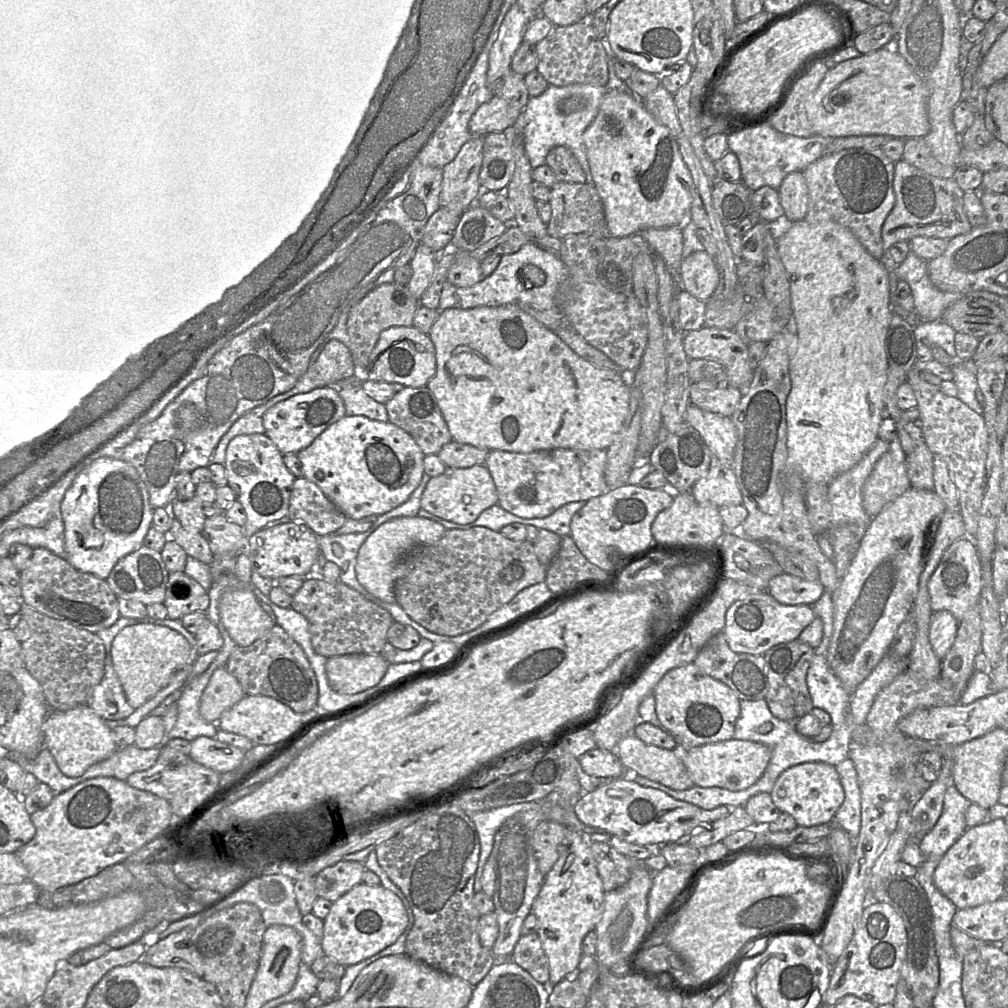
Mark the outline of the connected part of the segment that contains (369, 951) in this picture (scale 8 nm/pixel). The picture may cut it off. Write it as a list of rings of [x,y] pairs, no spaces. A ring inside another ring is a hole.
[[[360,883],[332,903],[324,921],[321,938],[324,955],[347,967],[374,956],[389,947],[408,926],[408,915],[400,900],[382,885]]]

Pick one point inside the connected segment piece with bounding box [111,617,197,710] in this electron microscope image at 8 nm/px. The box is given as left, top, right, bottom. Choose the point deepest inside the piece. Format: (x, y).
(144, 656)

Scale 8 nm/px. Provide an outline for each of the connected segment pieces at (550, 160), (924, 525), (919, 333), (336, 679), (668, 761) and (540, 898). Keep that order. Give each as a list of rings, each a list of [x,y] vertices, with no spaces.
[[[565,146],[553,147],[546,156],[546,164],[557,179],[568,183],[585,183],[585,173],[570,149]]]
[[[910,487],[872,518],[847,572],[841,578],[838,588],[831,593],[834,613],[833,633],[825,657],[830,669],[850,693],[869,676],[889,652],[899,625],[909,617],[923,568],[926,531],[930,523],[946,510],[944,502],[934,490]]]
[[[941,320],[919,321],[914,327],[914,338],[921,339],[926,346],[938,345],[949,356],[956,357],[954,338],[956,331]]]
[[[346,654],[327,658],[325,669],[334,691],[353,695],[376,686],[388,665],[381,654]]]
[[[634,734],[623,737],[616,755],[626,769],[674,790],[685,790],[694,783],[677,751],[646,744]]]
[[[572,832],[572,841],[567,848],[565,852],[563,852],[556,863],[553,865],[552,869],[546,874],[544,878],[543,885],[535,899],[532,905],[532,911],[536,918],[537,918],[537,934],[541,940],[544,952],[547,956],[548,963],[549,963],[549,973],[550,973],[550,978],[549,981],[555,986],[556,984],[560,983],[562,980],[566,978],[568,974],[573,972],[581,959],[582,956],[582,951],[581,951],[581,944],[582,940],[584,937],[589,933],[590,931],[594,931],[594,928],[604,910],[604,895],[605,891],[603,889],[602,881],[598,875],[597,867],[596,867],[596,862],[593,856],[593,853],[590,849],[590,847],[587,845],[587,841],[590,841],[589,839],[589,834],[581,833],[581,832]]]

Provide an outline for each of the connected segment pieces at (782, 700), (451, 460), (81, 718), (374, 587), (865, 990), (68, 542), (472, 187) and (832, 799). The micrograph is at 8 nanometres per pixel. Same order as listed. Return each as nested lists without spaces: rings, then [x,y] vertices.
[[[798,638],[788,643],[778,644],[762,655],[767,665],[769,683],[765,701],[772,714],[778,719],[796,721],[814,708],[806,682],[814,650]]]
[[[451,440],[442,446],[437,456],[448,468],[470,468],[474,465],[485,465],[488,453],[487,449]]]
[[[87,705],[66,711],[51,710],[43,723],[44,746],[51,752],[59,770],[67,777],[81,776],[90,766],[109,758],[119,748],[112,729]]]
[[[419,516],[397,517],[381,524],[359,548],[355,564],[358,582],[383,603],[397,603],[393,581],[396,564],[413,549],[432,545],[439,541],[445,530],[441,524]]]
[[[869,900],[851,941],[831,968],[824,1004],[833,1007],[846,995],[854,995],[876,1006],[893,1004],[906,953],[907,931],[901,915],[889,904]]]
[[[113,458],[90,463],[74,479],[61,502],[66,560],[77,570],[107,579],[116,563],[143,545],[154,508],[136,469]]]
[[[471,137],[460,149],[456,157],[442,169],[440,205],[454,213],[464,211],[474,204],[479,195],[479,173],[482,165],[483,137]]]
[[[820,761],[805,762],[787,768],[776,779],[770,794],[781,812],[790,814],[798,826],[804,827],[832,821],[845,797],[836,767]]]

